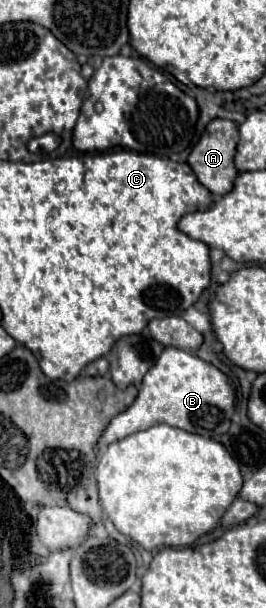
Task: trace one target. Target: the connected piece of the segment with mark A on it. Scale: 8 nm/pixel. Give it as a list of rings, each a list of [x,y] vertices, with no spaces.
[[[214,118],[206,130],[202,132],[198,144],[192,148],[190,156],[188,156],[188,164],[194,170],[198,182],[208,188],[214,196],[224,196],[226,192],[232,190],[232,182],[238,174],[236,166],[234,166],[234,152],[236,152],[236,144],[238,144],[238,128],[232,120],[222,120],[222,118]]]

